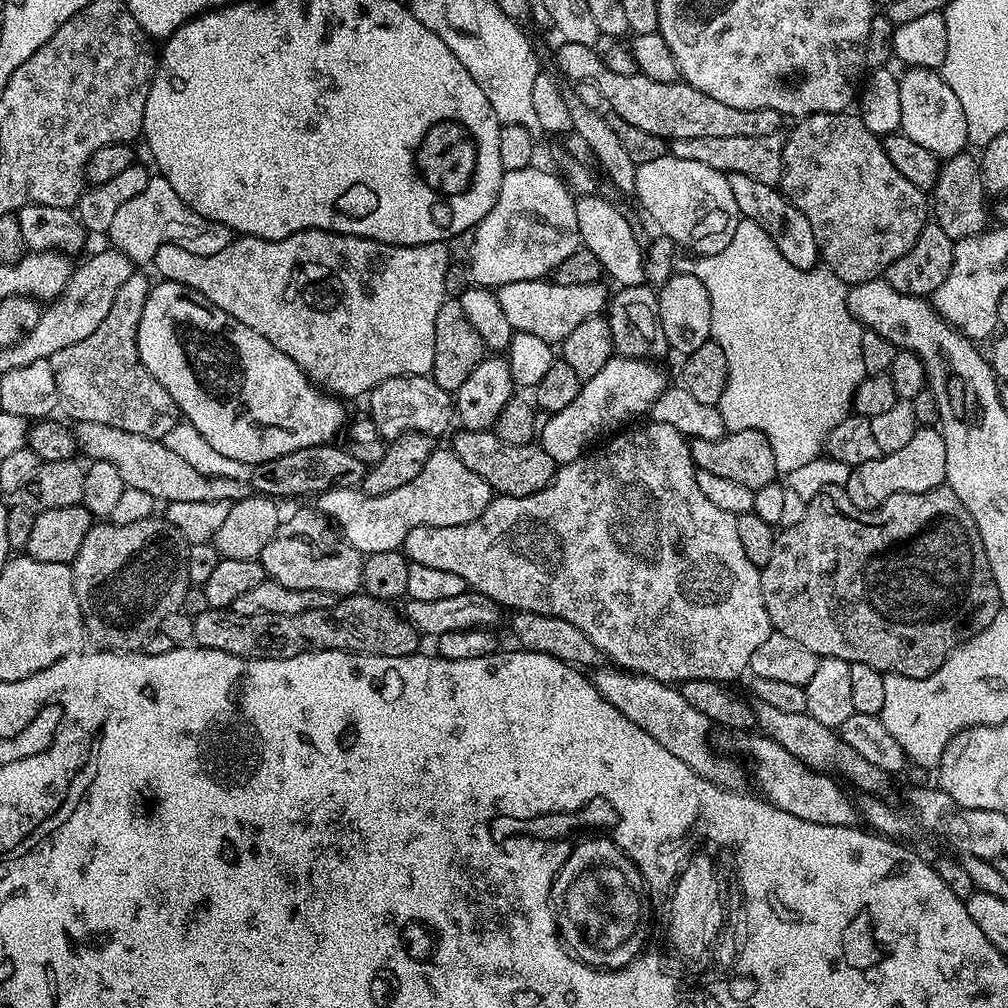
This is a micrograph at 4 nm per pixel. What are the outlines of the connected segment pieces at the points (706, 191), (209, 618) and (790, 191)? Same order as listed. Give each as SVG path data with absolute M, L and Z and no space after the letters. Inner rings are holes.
M671 154L637 167L634 196L640 199L641 206L663 235L700 258L713 256L730 246L730 238L742 219L725 173L710 170L710 166L702 166L702 162L674 158Z
M353 594L337 599L334 606L323 608L322 610L306 610L306 614L234 614L227 608L210 608L205 607L204 612L195 613L194 616L194 634L193 641L201 648L209 648L210 650L222 650L226 654L234 654L238 658L246 658L247 660L281 660L282 658L294 658L298 654L306 654L307 652L358 652L361 656L410 656L417 651L416 648L422 641L421 633L416 631L416 627L403 616L399 611L396 612L391 603L376 600L372 596L363 594Z
M847 111L815 112L813 116L803 117L797 123L800 125L792 133L787 133L784 141L784 169L780 175L778 188L795 208L802 210L802 214L806 214L806 222L810 222L810 230L814 230L814 242L820 251L819 259L822 261L823 267L836 274L841 279L841 282L851 286L881 279L887 273L888 267L898 258L902 258L902 254L906 254L906 250L910 250L914 246L918 234L924 229L925 224L929 223L930 200L926 195L925 189L914 186L914 182L908 181L907 178L902 178L902 174L898 174L898 170L894 170L894 162L890 162L890 158L886 158L886 150L881 137L868 130L863 125L859 115L848 115Z

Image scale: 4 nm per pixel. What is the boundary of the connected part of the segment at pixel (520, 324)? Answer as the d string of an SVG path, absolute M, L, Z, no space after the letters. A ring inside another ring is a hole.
M545 278L510 282L495 289L495 294L498 303L502 305L503 312L506 313L506 319L510 321L513 333L534 334L535 337L544 339L551 346L556 346L563 342L581 322L586 322L586 318L594 318L605 311L610 299L610 292L609 289L604 289L602 285L603 283L597 282L586 286L558 286L551 279Z

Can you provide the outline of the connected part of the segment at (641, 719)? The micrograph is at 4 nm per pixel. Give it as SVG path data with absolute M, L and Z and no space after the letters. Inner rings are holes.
M601 666L591 673L590 679L598 694L602 694L602 698L610 702L614 710L626 714L626 718L630 718L634 726L646 730L646 734L650 734L654 742L670 750L674 758L682 758L682 762L686 762L690 770L725 790L736 790L741 787L740 783L744 780L743 770L728 757L712 752L711 746L708 745L710 722L706 714L698 714L694 706L688 705L686 698L682 698L679 687L649 676L621 670L616 666Z

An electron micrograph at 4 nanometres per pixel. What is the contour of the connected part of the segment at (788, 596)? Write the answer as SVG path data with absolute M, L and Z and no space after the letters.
M836 484L816 492L804 505L804 513L799 522L789 528L781 527L776 533L774 551L770 562L760 569L760 585L762 586L762 602L766 606L766 614L770 618L773 629L793 642L799 642L806 646L806 650L813 652L818 658L829 656L830 658L842 658L847 664L865 664L874 666L874 670L893 676L909 676L925 680L930 674L934 674L946 662L946 658L961 644L965 644L970 638L974 638L1002 610L1000 591L992 577L990 562L986 558L986 550L982 546L982 538L978 534L978 526L974 526L974 518L970 518L970 510L962 506L958 494L947 486L931 488L925 492L903 492L902 494L890 494L886 502L880 507L867 512L850 502L847 491Z

